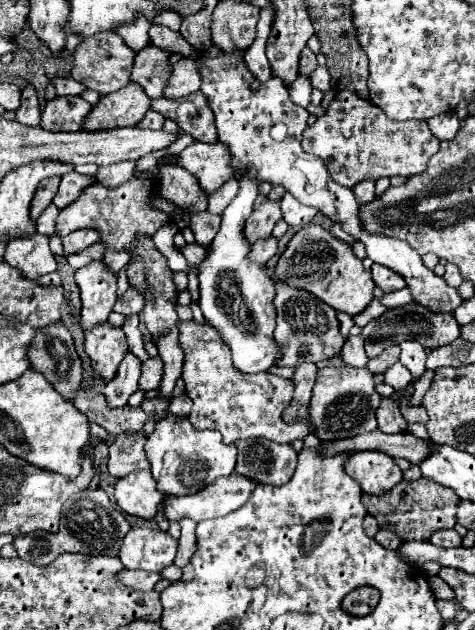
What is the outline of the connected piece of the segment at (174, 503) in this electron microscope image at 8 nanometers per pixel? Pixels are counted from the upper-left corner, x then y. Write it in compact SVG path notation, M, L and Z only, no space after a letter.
M232 472L230 476L216 478L216 482L212 482L210 486L206 486L204 490L200 490L196 494L190 494L184 498L172 498L172 494L166 496L162 502L162 512L168 522L182 522L184 518L190 518L194 522L202 522L208 518L220 518L220 516L226 516L226 514L238 510L240 506L244 506L250 492L254 490L254 486L256 486L256 482L252 482L250 478L242 478L240 474Z

